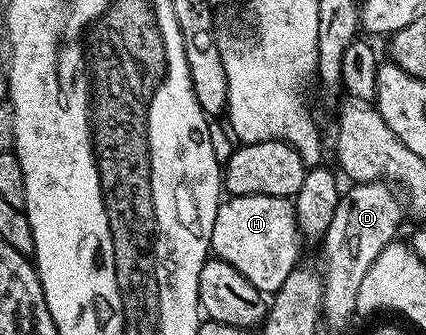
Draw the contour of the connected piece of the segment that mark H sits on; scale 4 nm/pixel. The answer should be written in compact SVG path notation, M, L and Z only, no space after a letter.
M233 195L220 202L217 217L213 221L211 251L214 258L224 259L233 265L233 269L244 275L257 290L274 293L281 289L281 285L285 285L285 277L289 277L289 273L300 262L299 243L301 236L295 223L295 205L290 198L282 195Z

